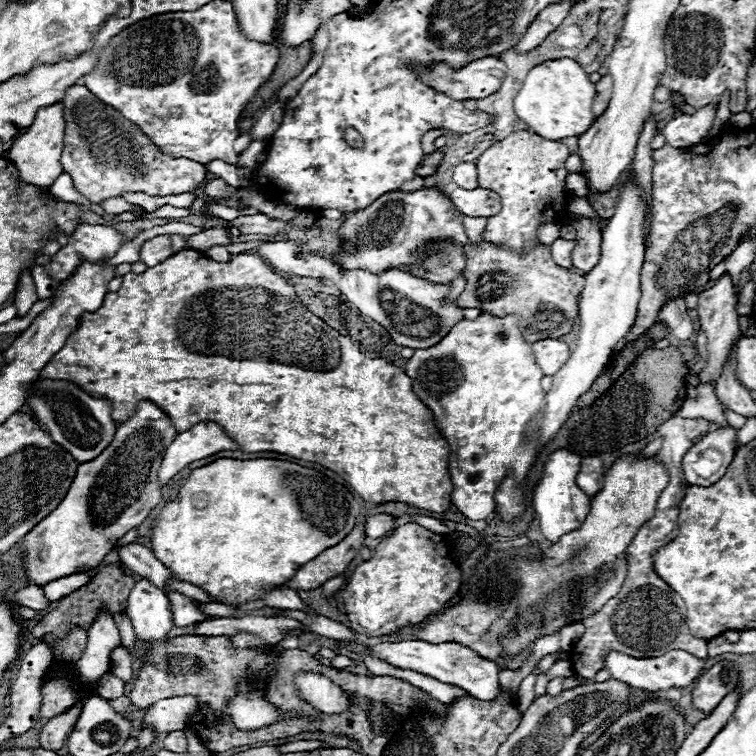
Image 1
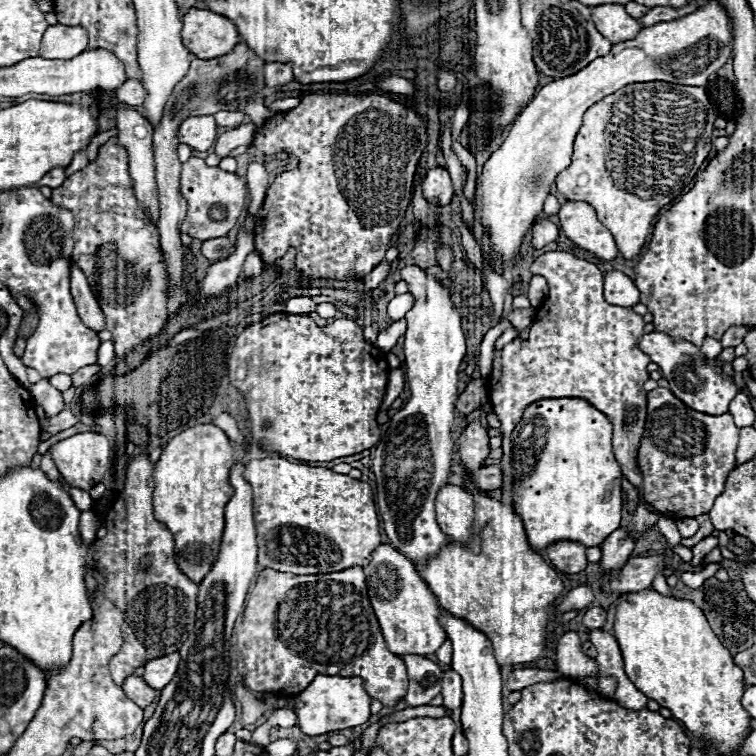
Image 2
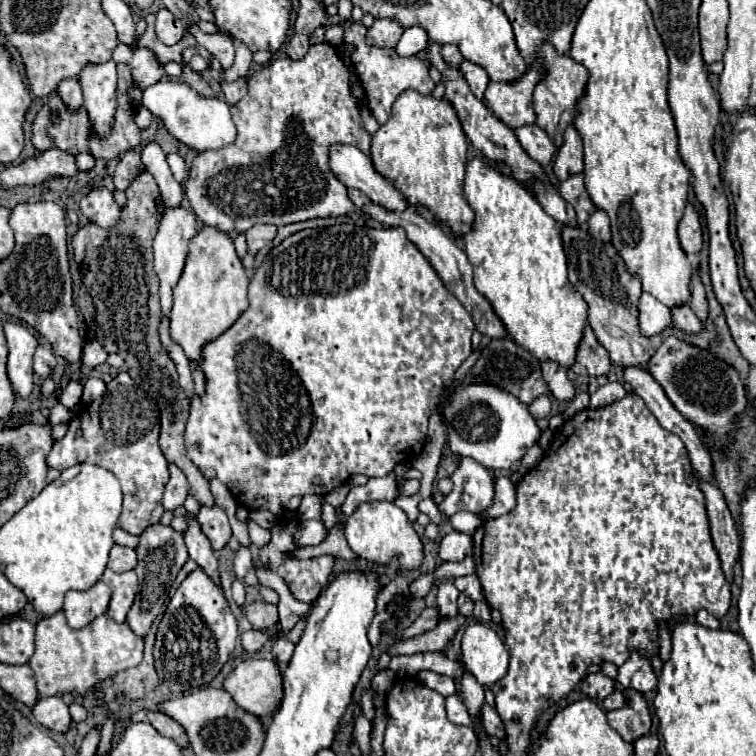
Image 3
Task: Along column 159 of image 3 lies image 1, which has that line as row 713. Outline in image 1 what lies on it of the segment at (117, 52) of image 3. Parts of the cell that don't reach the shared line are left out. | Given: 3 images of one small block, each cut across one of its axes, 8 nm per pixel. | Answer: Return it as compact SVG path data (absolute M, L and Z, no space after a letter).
M72 707L66 712L52 718L40 731L39 742L44 749L60 750L72 732L74 724L78 722L81 709Z

